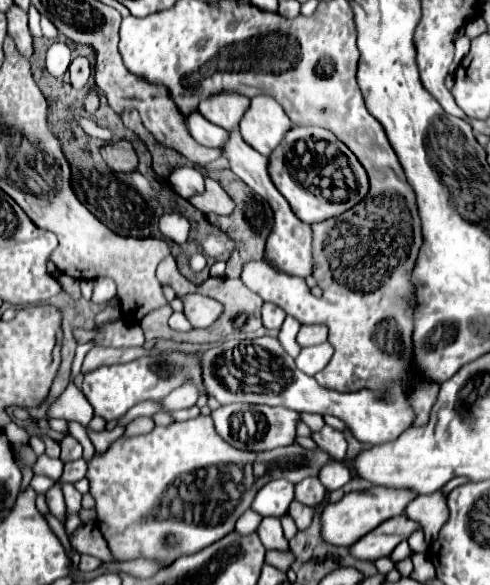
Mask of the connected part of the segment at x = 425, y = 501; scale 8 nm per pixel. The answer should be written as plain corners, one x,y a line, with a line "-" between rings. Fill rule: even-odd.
438,489
430,495
418,495
406,509
404,515
418,521
424,527
426,543
434,541
438,537
440,527
448,519
448,505
446,505
446,495

